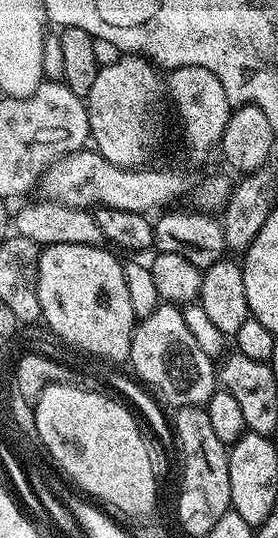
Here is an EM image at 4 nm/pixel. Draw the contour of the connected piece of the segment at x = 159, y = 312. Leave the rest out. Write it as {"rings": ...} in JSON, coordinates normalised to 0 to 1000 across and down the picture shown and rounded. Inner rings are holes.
{"rings":[[[576,565],[554,580],[493,597],[475,617],[468,680],[489,686],[489,703],[554,729],[565,742],[604,745],[619,758],[745,757],[755,736],[784,723],[781,682],[766,667],[712,647],[712,632],[698,632],[683,610],[669,610],[658,574],[633,565]]]}

